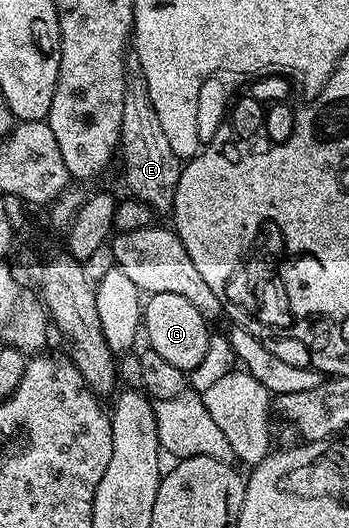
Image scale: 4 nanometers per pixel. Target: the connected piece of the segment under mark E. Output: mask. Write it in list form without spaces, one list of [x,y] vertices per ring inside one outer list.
[[[133,56],[126,59],[126,87],[124,88],[124,120],[122,121],[122,137],[120,139],[120,162],[126,169],[126,186],[133,197],[148,204],[155,215],[169,215],[174,209],[174,193],[176,184],[182,175],[183,163],[172,152],[164,131],[160,129],[160,119],[156,116],[156,108],[152,108],[152,100],[148,96],[148,84],[144,80],[144,72],[140,68],[140,60]]]

